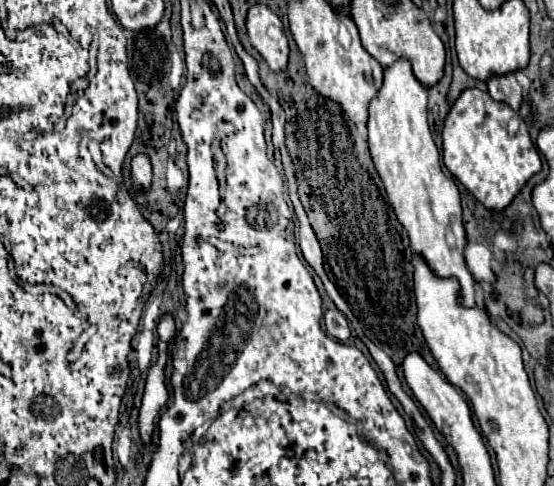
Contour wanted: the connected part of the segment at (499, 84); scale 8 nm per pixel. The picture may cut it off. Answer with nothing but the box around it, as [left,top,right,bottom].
[487,73,523,111]

